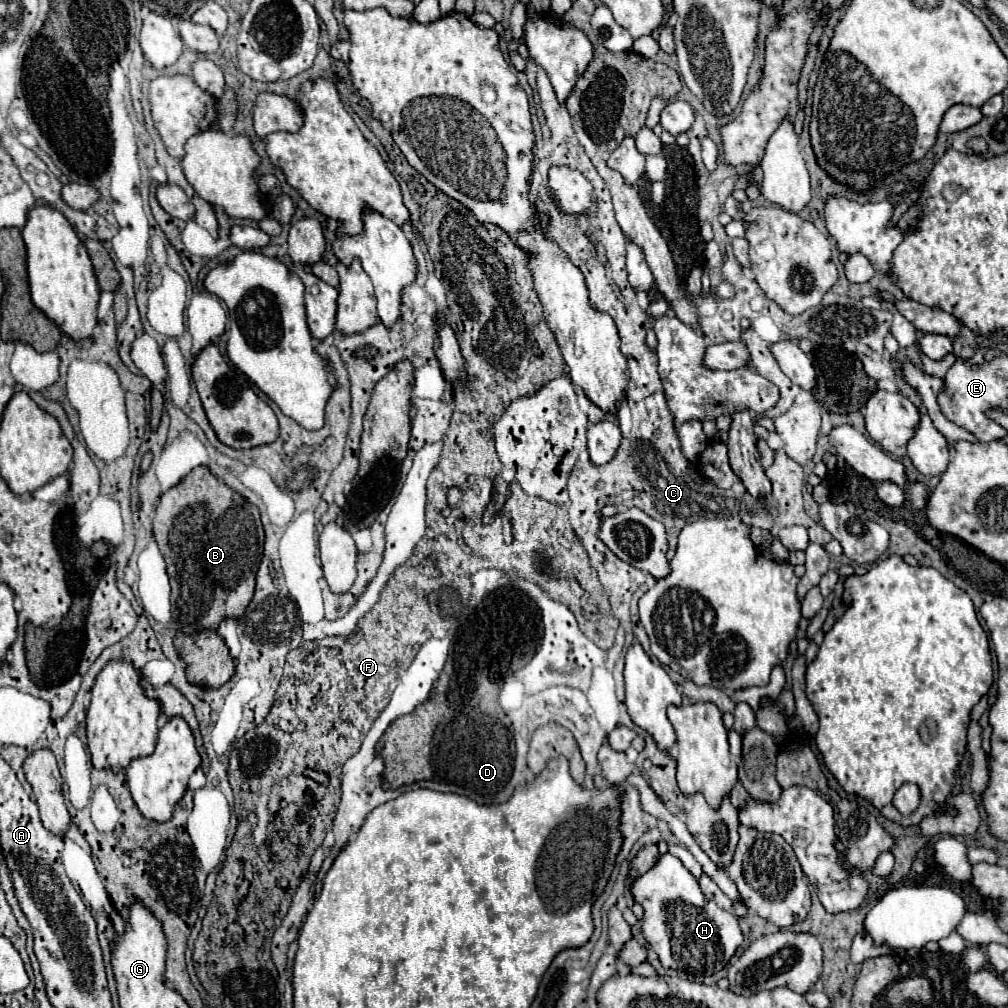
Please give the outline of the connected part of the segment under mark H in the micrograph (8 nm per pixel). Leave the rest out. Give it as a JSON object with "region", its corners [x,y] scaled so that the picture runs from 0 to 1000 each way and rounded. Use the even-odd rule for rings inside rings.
{"region":[[[666,846],[656,848],[654,856],[636,868],[626,884],[630,894],[640,902],[638,928],[652,943],[658,959],[674,961],[689,969],[707,967],[723,955],[737,936],[731,910],[711,900],[709,894],[703,894],[695,886],[691,872]]]}

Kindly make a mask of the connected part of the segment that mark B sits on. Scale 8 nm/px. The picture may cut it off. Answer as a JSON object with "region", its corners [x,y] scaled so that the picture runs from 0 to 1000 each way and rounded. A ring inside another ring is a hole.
{"region":[[[193,463],[178,481],[160,491],[152,515],[152,529],[164,553],[170,572],[172,616],[180,628],[191,630],[199,624],[215,624],[221,612],[239,612],[253,586],[253,568],[261,551],[261,523],[257,505],[239,495],[235,487],[217,477],[207,463]]]}

